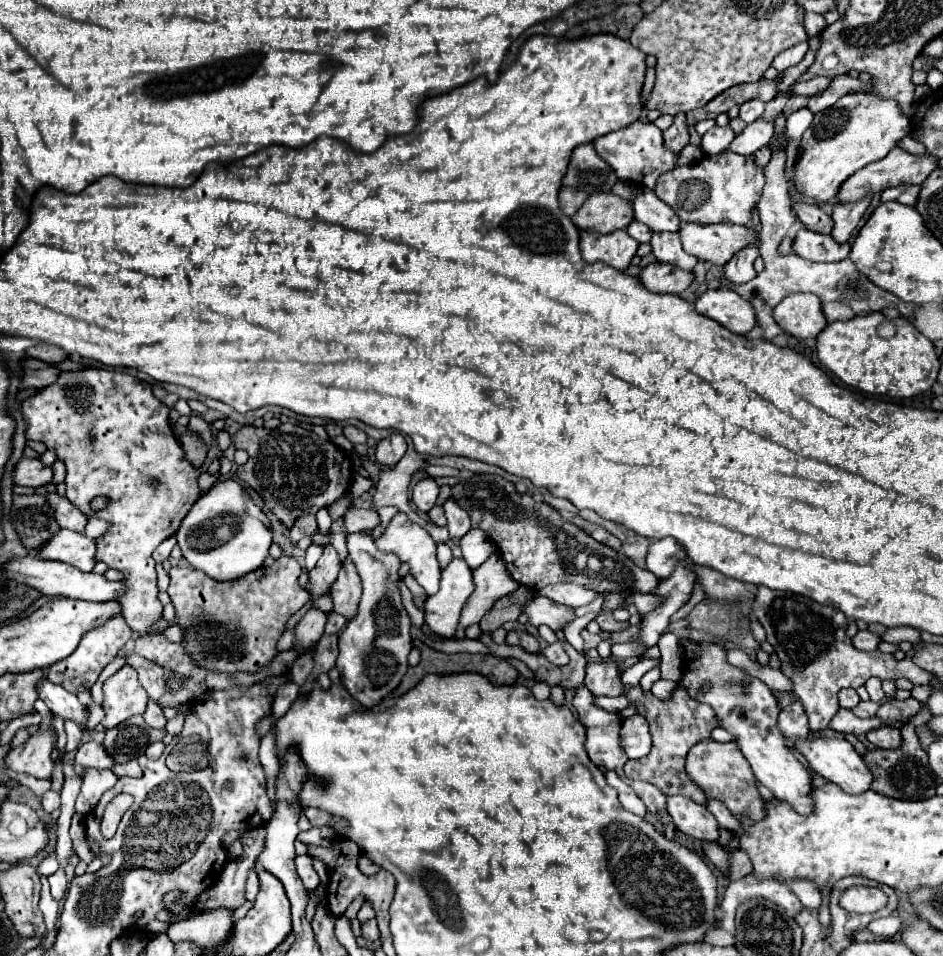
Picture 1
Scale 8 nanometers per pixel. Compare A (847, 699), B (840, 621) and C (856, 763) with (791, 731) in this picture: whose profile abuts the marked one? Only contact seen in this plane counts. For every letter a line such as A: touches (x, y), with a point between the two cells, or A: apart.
A: apart
B: touches (806, 713)
C: touches (802, 736)

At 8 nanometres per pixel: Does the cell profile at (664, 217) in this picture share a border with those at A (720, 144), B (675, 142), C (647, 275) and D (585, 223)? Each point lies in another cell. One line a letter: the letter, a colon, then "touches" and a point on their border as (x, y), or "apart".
A: apart
B: apart
C: apart
D: touches (632, 209)

